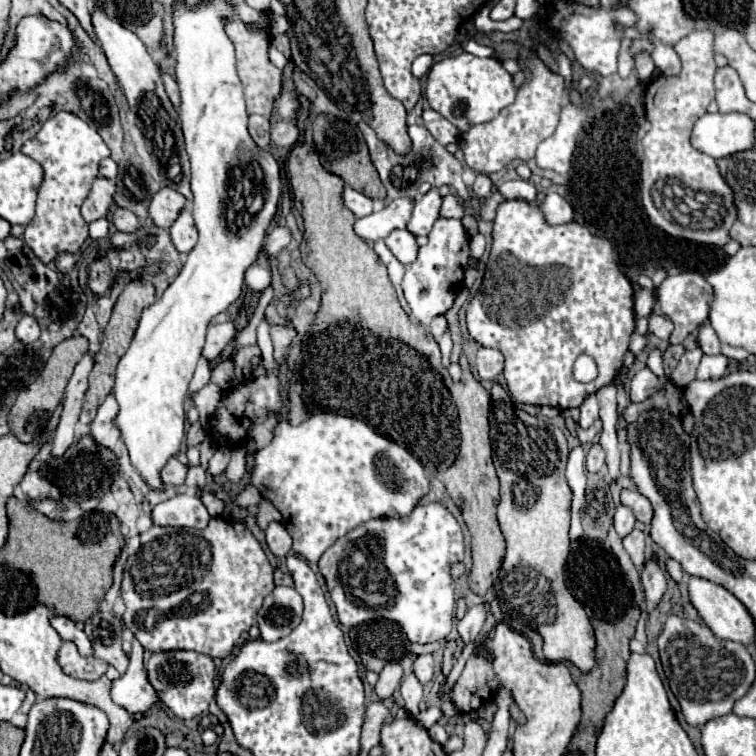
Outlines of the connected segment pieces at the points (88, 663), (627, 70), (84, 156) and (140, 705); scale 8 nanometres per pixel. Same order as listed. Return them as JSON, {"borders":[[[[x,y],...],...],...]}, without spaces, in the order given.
{"borders":[[[[72,641],[62,643],[58,651],[58,665],[66,675],[84,681],[96,681],[108,669],[108,665],[96,657],[82,657]]],[[[624,39],[622,47],[620,47],[620,53],[618,53],[618,69],[620,69],[618,75],[622,79],[626,79],[634,69],[634,57],[628,53],[628,45],[630,45],[630,39]]],[[[60,111],[50,117],[42,129],[22,145],[20,151],[40,163],[44,169],[44,179],[38,189],[36,213],[24,229],[24,243],[42,263],[54,261],[54,257],[64,251],[76,253],[88,239],[88,223],[82,219],[80,207],[90,193],[92,181],[98,177],[100,159],[108,157],[110,149],[98,131],[86,121],[74,113]]],[[[134,639],[128,671],[120,679],[112,681],[112,701],[130,713],[144,713],[158,701],[156,691],[146,679],[142,659],[144,647],[138,639]]]]}

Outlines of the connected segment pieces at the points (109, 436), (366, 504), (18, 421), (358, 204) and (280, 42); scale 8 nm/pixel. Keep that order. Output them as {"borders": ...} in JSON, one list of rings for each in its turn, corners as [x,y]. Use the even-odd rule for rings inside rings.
{"borders":[[[[108,395],[108,399],[100,405],[96,417],[92,419],[90,423],[90,429],[88,429],[88,435],[100,445],[100,447],[106,447],[106,449],[114,449],[114,445],[118,443],[120,439],[120,431],[112,425],[112,417],[118,413],[118,403],[114,401],[112,395]]],[[[318,413],[300,425],[280,421],[272,443],[256,451],[256,465],[250,481],[260,495],[282,513],[282,525],[294,539],[294,553],[310,563],[318,563],[322,553],[334,545],[338,537],[374,517],[406,517],[430,489],[424,467],[414,455],[378,435],[364,421],[336,413]]],[[[74,335],[74,337],[66,339],[66,341],[62,341],[60,345],[54,347],[54,351],[52,351],[50,359],[46,361],[44,371],[40,373],[40,377],[30,387],[26,387],[24,391],[18,393],[16,403],[14,403],[14,407],[10,409],[10,415],[8,415],[10,431],[18,437],[18,441],[30,443],[44,431],[50,415],[54,413],[54,409],[58,407],[58,403],[60,403],[60,399],[64,395],[64,387],[72,377],[72,371],[74,371],[76,363],[84,357],[86,351],[88,351],[88,339],[82,337],[82,335]]],[[[344,187],[342,199],[344,199],[346,209],[350,209],[356,217],[366,217],[372,213],[372,199],[368,199],[360,191],[354,191],[352,187]]],[[[286,34],[273,35],[272,44],[285,55],[288,61],[291,61],[290,41]]]]}

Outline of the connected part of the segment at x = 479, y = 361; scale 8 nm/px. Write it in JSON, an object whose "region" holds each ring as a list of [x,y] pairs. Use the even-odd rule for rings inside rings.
{"region":[[[480,347],[476,353],[476,369],[480,379],[494,379],[504,369],[504,355],[496,349],[484,349]]]}

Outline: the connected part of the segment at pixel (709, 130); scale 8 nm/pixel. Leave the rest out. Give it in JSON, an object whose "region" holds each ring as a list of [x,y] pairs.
{"region":[[[704,113],[692,129],[694,149],[720,159],[754,145],[754,121],[744,113]]]}

